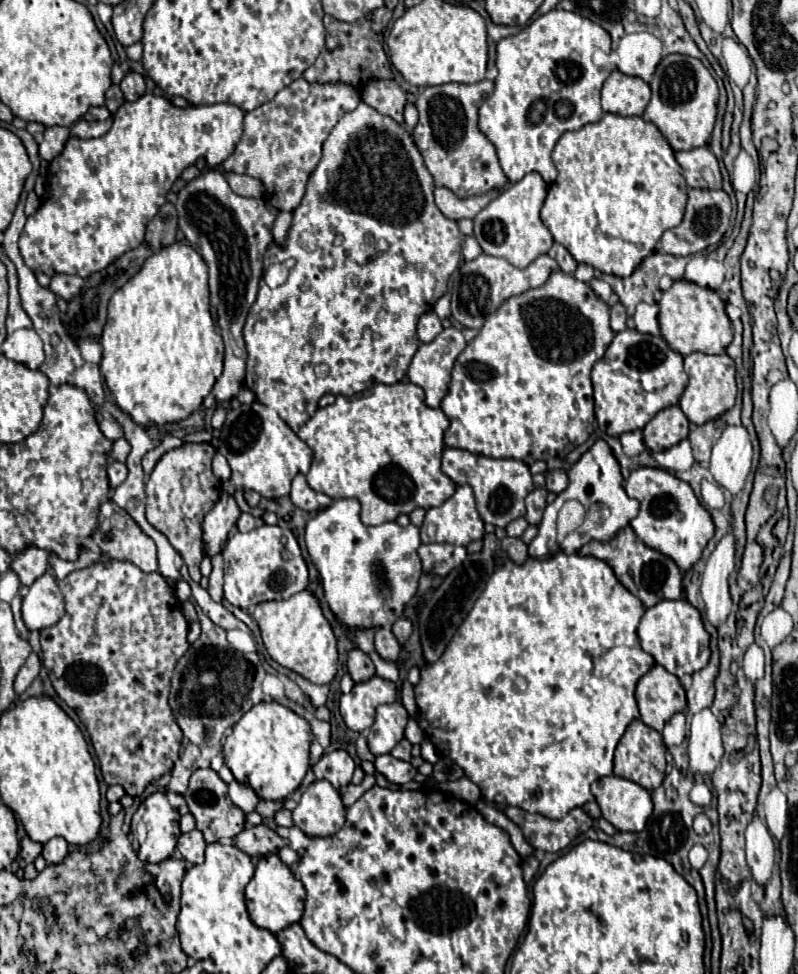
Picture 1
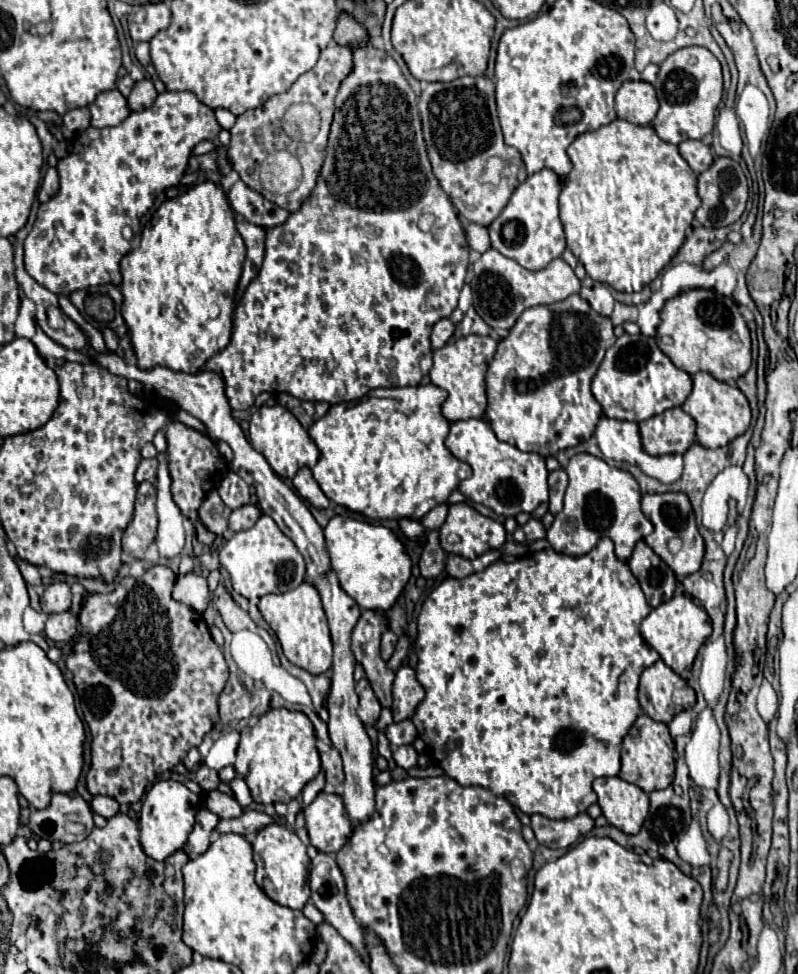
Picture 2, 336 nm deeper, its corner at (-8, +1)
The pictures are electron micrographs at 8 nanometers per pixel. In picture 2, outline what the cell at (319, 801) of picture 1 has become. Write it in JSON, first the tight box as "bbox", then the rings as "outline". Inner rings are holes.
{"bbox":[304,793,352,853],"outline":[[[318,793],[304,809],[310,843],[322,853],[338,853],[352,835],[352,823],[344,813],[344,801],[334,793]]]}

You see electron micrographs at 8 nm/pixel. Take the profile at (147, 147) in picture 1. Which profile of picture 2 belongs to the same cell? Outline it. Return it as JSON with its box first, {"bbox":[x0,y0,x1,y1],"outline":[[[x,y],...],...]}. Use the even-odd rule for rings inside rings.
{"bbox":[26,91,220,295],"outline":[[[188,91],[158,95],[152,107],[130,113],[116,127],[88,127],[74,141],[72,153],[58,161],[60,191],[40,205],[36,223],[26,237],[26,271],[56,295],[70,295],[90,285],[120,285],[120,259],[131,249],[130,241],[122,235],[123,228],[140,229],[140,219],[152,207],[156,195],[180,183],[194,145],[204,139],[216,139],[218,133],[220,125],[214,111]]]}

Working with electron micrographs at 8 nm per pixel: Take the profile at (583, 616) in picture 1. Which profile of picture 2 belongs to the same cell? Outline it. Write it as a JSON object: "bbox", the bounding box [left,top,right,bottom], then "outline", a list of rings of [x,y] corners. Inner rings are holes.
{"bbox":[412,537,660,819],"outline":[[[608,537],[600,539],[598,545],[582,555],[570,557],[556,553],[554,549],[544,549],[518,557],[512,563],[494,561],[482,573],[474,573],[464,579],[448,577],[442,581],[424,601],[418,615],[418,635],[414,641],[414,651],[418,655],[416,675],[420,685],[426,689],[426,697],[420,701],[412,715],[412,723],[418,729],[418,735],[426,743],[426,753],[442,767],[442,771],[456,779],[460,785],[480,785],[490,789],[494,795],[508,799],[524,815],[544,815],[548,819],[568,819],[586,811],[596,803],[596,793],[592,791],[592,781],[596,777],[612,777],[620,771],[620,749],[622,739],[642,713],[638,703],[638,679],[646,667],[656,663],[660,655],[642,639],[640,623],[652,607],[646,603],[646,597],[628,569],[626,563],[618,561],[614,555],[614,545]]]}

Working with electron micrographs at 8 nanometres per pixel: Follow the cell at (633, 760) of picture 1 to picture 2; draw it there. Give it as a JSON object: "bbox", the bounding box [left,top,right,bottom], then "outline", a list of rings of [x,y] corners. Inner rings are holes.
{"bbox":[618,715,674,793],"outline":[[[640,715],[624,737],[622,745],[622,769],[618,773],[620,779],[638,785],[646,793],[656,789],[666,789],[674,779],[674,739],[668,731],[666,723],[654,721],[648,715]]]}

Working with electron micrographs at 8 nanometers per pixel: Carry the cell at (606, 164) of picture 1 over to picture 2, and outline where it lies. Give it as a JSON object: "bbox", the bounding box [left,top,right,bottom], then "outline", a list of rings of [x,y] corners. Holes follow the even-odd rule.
{"bbox":[560,119,700,293],"outline":[[[622,119],[578,135],[568,147],[568,157],[572,161],[572,171],[564,179],[560,195],[560,219],[568,249],[594,281],[608,283],[624,293],[642,291],[684,245],[686,229],[692,225],[694,213],[700,207],[696,173],[682,159],[678,147],[662,141],[652,125],[640,127]]]}

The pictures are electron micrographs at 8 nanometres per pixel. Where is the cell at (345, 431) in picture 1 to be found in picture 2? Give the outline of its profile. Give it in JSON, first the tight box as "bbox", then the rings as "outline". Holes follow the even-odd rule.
{"bbox":[308,383,472,519],"outline":[[[430,383],[404,387],[402,393],[406,393],[404,399],[364,397],[360,401],[332,405],[328,413],[308,429],[312,441],[320,449],[320,459],[312,473],[324,495],[330,501],[370,519],[422,519],[434,505],[446,503],[450,493],[458,489],[460,481],[472,475],[472,467],[456,459],[444,445],[450,429],[448,419],[440,411],[446,401],[444,389]]]}

